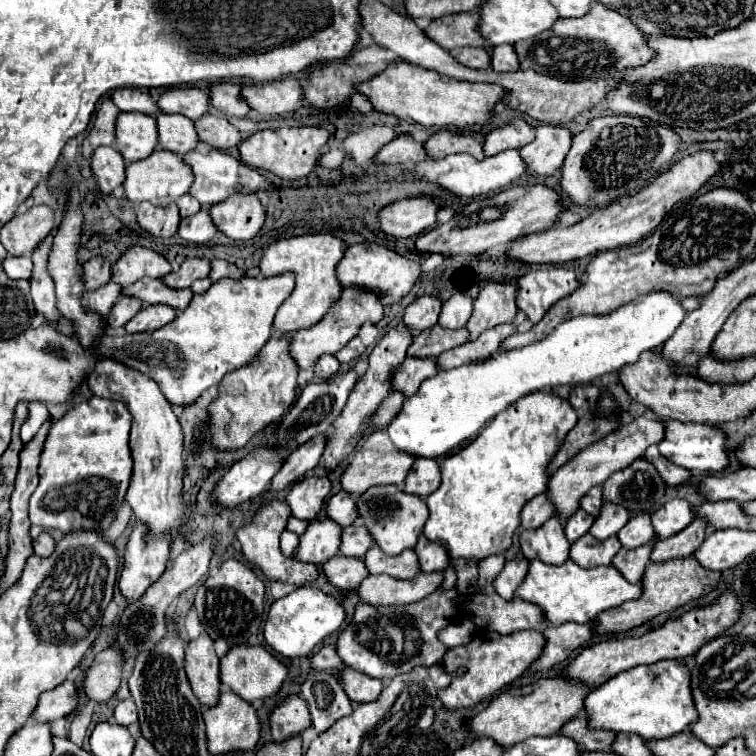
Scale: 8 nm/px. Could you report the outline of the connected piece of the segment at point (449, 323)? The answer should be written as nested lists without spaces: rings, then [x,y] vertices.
[[[454,294],[444,302],[438,324],[446,328],[460,328],[466,326],[470,314],[472,314],[472,298],[466,294]]]

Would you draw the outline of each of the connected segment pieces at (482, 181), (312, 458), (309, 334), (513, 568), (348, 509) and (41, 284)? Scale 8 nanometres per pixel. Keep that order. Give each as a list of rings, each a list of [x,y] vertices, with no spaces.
[[[504,150],[496,156],[488,156],[484,160],[476,160],[468,154],[452,154],[444,160],[424,160],[414,168],[414,174],[418,178],[424,178],[428,182],[434,182],[462,198],[474,198],[488,192],[500,192],[504,186],[512,184],[520,176],[526,174],[526,162],[520,158],[518,150]]]
[[[318,434],[310,438],[308,442],[300,444],[296,450],[292,450],[284,462],[284,466],[278,470],[278,474],[272,478],[272,490],[284,490],[292,482],[306,476],[312,468],[320,464],[322,452],[328,446],[330,438],[326,434]]]
[[[350,286],[344,290],[340,302],[336,302],[336,306],[332,306],[332,310],[328,310],[328,314],[324,314],[324,318],[316,326],[298,330],[292,336],[290,354],[300,368],[312,368],[322,354],[336,354],[340,348],[344,348],[358,334],[364,322],[370,320],[376,324],[382,320],[382,316],[384,316],[384,306],[372,290],[362,286]]]
[[[514,558],[514,560],[506,562],[504,570],[494,580],[496,592],[504,600],[512,600],[516,588],[524,582],[524,578],[528,574],[528,568],[530,568],[530,560],[526,560],[526,558]]]
[[[340,490],[338,494],[334,494],[328,504],[326,504],[326,514],[330,520],[338,522],[340,526],[348,526],[356,520],[356,504],[354,498],[350,494],[344,494],[344,490]]]
[[[52,236],[44,238],[40,242],[40,246],[32,252],[34,270],[32,270],[32,276],[30,276],[30,292],[32,292],[32,298],[34,298],[36,312],[42,314],[50,326],[56,326],[56,322],[60,320],[60,314],[54,308],[54,300],[56,300],[54,282],[46,272],[46,258],[48,258],[50,242],[52,242]]]

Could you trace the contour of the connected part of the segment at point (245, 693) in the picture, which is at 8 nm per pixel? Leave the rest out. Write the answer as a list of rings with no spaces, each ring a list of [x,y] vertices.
[[[236,644],[228,650],[228,654],[224,654],[220,658],[220,682],[222,682],[222,686],[232,690],[234,694],[238,694],[246,702],[260,702],[264,698],[274,696],[280,690],[286,674],[288,674],[286,666],[278,658],[274,658],[268,650],[264,650],[260,644],[258,646]]]

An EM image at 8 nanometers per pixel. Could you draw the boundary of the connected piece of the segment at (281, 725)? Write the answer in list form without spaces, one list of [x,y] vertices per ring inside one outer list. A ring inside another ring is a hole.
[[[288,694],[270,712],[270,732],[276,742],[300,734],[308,726],[310,726],[310,712],[304,698],[300,698],[298,694]]]

